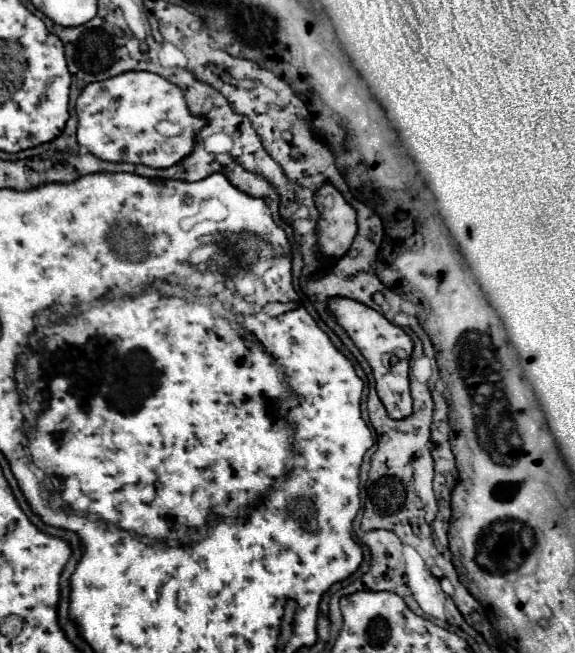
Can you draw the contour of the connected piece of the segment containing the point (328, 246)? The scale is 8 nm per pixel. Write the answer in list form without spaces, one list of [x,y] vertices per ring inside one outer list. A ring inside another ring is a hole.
[[[322,186],[316,194],[320,220],[318,220],[318,246],[324,256],[340,258],[348,252],[356,236],[356,212],[342,198],[334,186]],[[332,198],[332,206],[326,206],[322,200]]]

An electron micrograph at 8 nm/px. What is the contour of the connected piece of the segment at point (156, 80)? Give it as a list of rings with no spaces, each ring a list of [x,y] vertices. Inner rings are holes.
[[[124,72],[114,78],[88,84],[76,100],[78,144],[100,160],[144,164],[150,168],[170,168],[192,154],[198,132],[208,124],[194,116],[186,104],[184,92],[166,78],[152,72]],[[168,120],[184,128],[182,136],[166,138],[158,134],[156,124]]]

